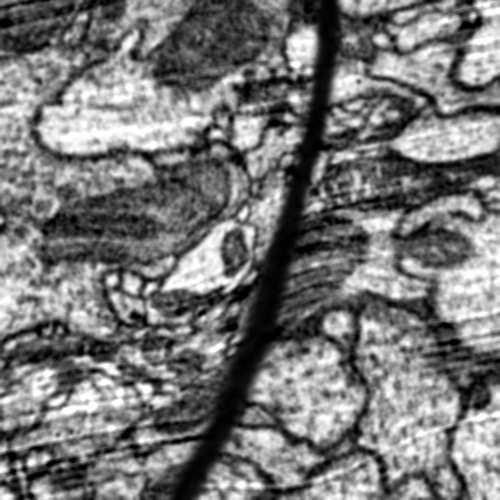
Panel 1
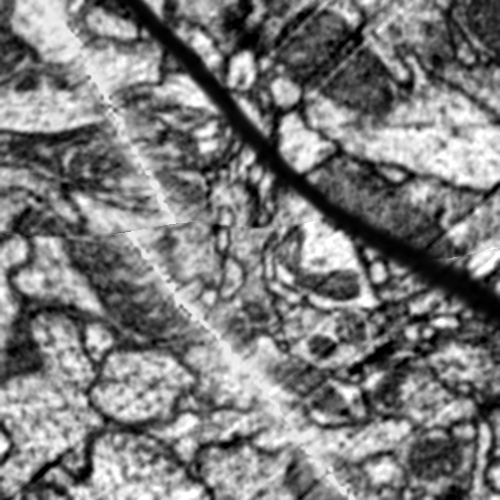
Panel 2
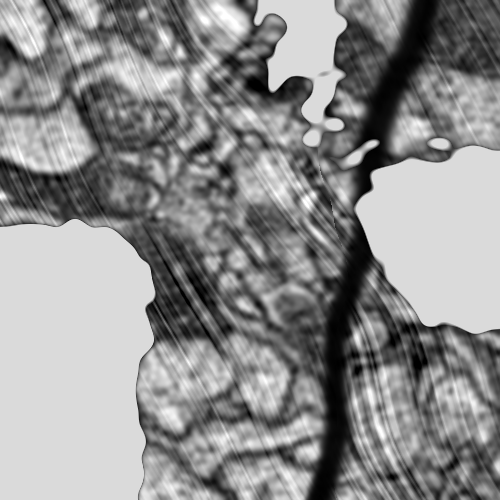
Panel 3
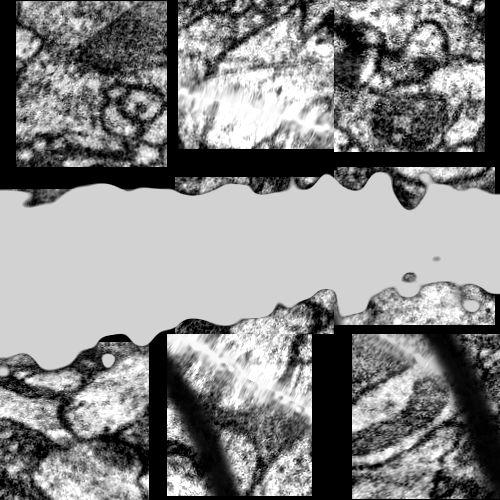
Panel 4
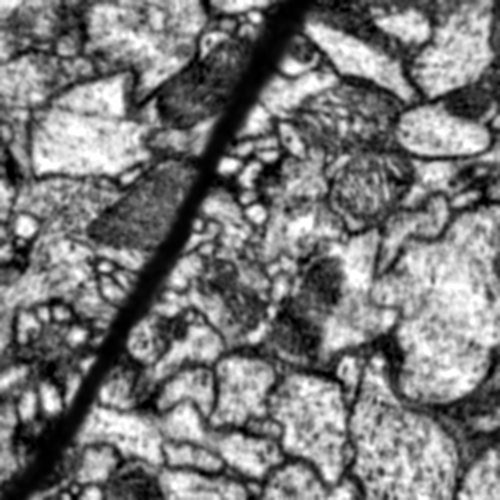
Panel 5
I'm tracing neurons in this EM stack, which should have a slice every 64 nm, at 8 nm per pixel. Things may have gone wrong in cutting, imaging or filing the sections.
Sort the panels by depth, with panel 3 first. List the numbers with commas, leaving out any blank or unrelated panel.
3, 1, 2, 4, 5

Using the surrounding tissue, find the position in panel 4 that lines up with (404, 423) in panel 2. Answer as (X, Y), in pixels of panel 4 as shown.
(446, 75)

